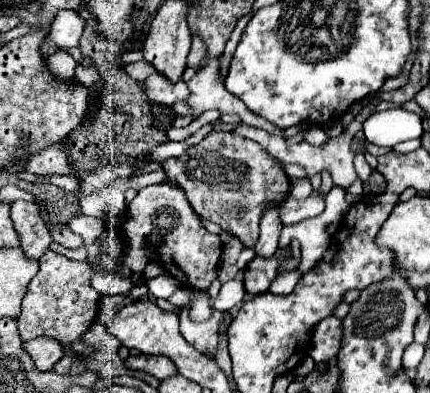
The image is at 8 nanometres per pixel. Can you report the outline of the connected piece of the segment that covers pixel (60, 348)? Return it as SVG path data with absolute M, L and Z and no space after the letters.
M36 337L28 343L24 343L24 349L30 353L36 369L40 369L40 371L50 371L52 365L64 353L64 345L52 337Z

